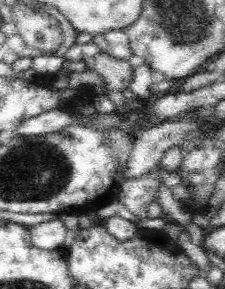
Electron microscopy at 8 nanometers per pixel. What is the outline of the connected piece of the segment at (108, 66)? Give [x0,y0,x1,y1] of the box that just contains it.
[92,52,134,93]

